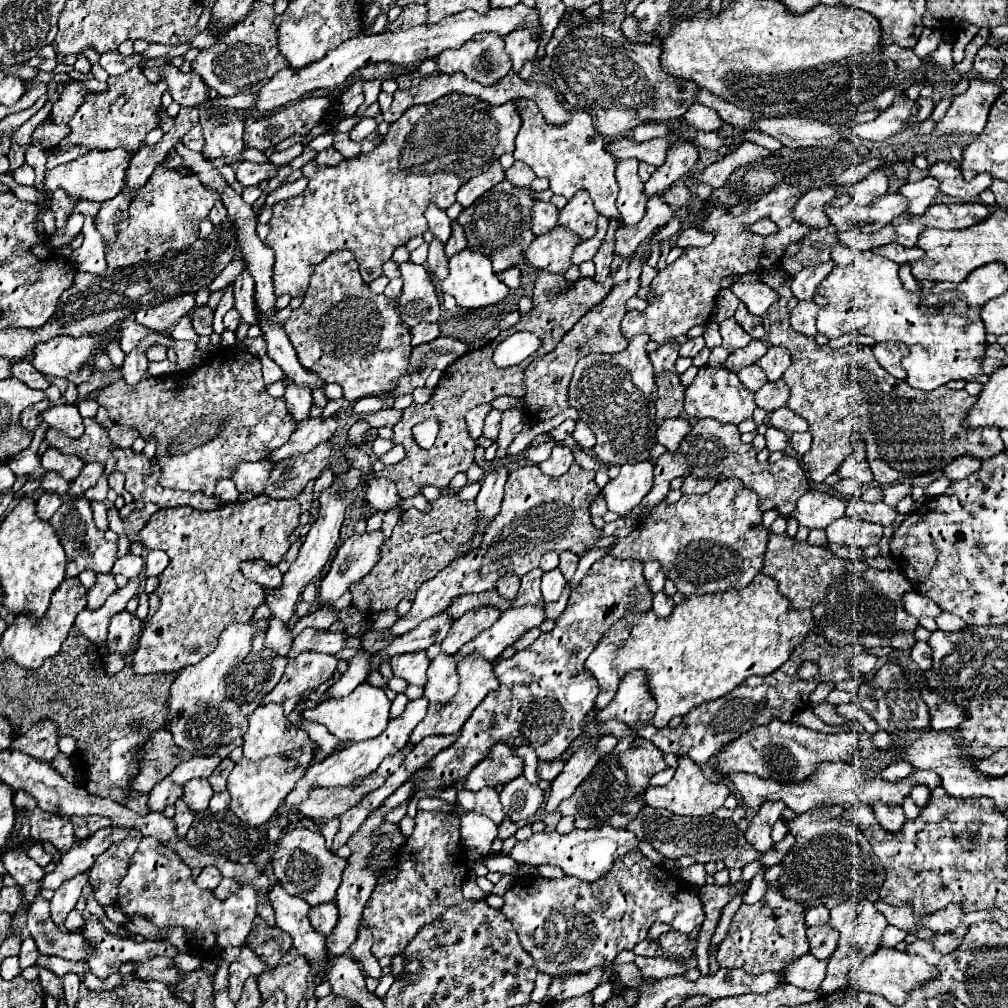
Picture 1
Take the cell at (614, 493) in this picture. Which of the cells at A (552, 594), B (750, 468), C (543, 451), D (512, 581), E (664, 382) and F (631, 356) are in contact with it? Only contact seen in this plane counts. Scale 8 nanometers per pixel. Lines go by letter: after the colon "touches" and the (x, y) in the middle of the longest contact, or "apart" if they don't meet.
A: apart
B: touches (649, 491)
C: apart
D: apart
E: apart
F: touches (635, 461)

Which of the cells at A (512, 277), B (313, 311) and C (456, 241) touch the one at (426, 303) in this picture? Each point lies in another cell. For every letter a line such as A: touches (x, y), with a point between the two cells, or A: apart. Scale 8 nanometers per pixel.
A: apart
B: touches (399, 315)
C: apart

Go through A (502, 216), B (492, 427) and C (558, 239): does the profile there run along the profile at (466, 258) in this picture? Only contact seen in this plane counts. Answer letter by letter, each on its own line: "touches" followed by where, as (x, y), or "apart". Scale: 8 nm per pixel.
A: touches (484, 255)
B: apart
C: apart

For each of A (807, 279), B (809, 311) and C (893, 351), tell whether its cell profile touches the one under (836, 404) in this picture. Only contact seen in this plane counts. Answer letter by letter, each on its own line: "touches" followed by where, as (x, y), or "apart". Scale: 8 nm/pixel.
A: touches (791, 287)
B: touches (797, 329)
C: touches (884, 368)

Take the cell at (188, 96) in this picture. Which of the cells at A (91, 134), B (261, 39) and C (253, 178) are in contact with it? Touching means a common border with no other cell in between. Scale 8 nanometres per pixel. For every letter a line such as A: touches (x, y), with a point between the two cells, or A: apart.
A: touches (166, 83)
B: touches (201, 78)
C: apart

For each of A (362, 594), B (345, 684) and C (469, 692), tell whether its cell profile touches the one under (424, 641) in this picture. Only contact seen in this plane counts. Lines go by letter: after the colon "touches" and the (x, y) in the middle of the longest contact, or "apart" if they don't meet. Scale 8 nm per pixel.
A: apart
B: touches (368, 663)
C: apart

